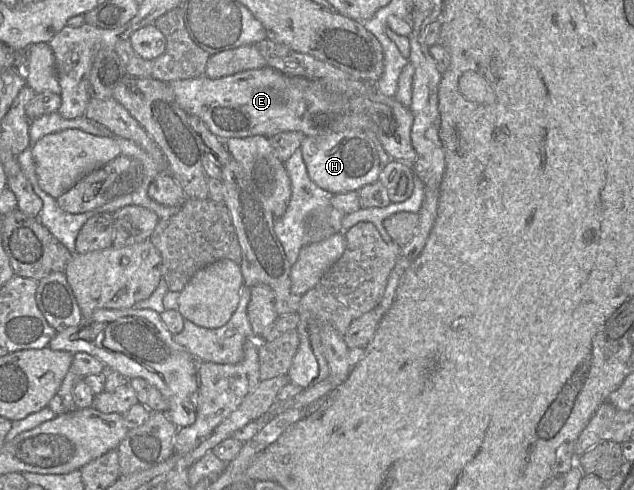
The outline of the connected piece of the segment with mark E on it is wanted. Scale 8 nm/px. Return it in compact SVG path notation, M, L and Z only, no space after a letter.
M264 67L260 69L251 69L245 70L233 75L221 77L218 79L210 79L203 76L185 80L176 80L169 83L171 88L173 89L175 101L176 103L188 114L198 116L208 127L208 129L216 135L218 138L222 140L226 140L229 138L246 138L256 135L262 135L265 137L272 137L281 132L288 131L300 131L304 133L306 136L323 136L331 133L342 132L346 130L363 130L370 131L376 135L378 138L380 145L384 149L384 151L395 161L402 162L406 165L412 166L416 159L416 152L411 144L411 129L413 124L413 114L411 110L405 106L403 106L399 101L397 101L394 96L388 97L384 95L380 95L375 91L366 96L366 97L339 97L338 95L332 95L329 91L327 91L318 80L311 80L301 76L288 76L283 74L282 72L275 70L271 67Z

